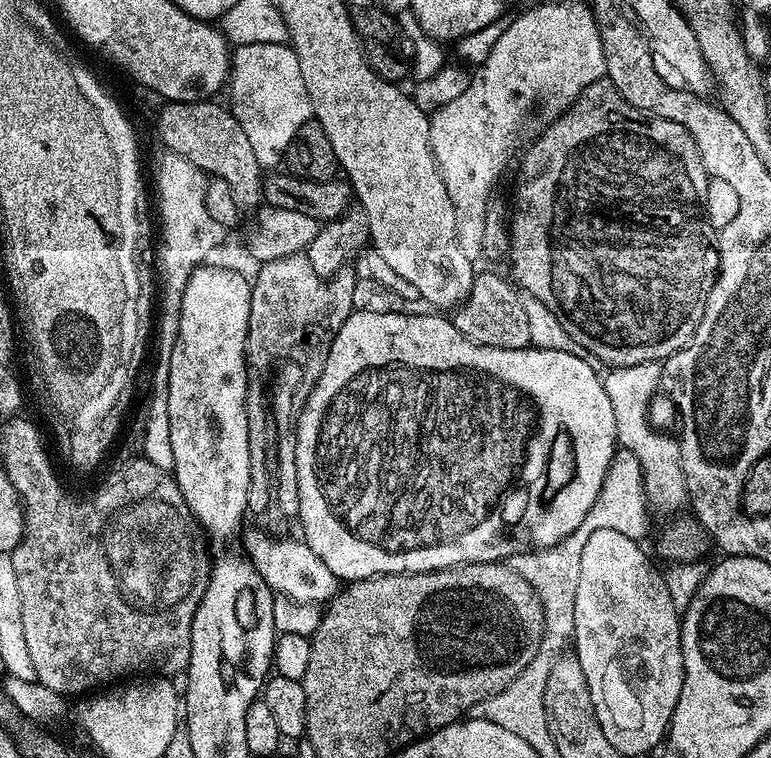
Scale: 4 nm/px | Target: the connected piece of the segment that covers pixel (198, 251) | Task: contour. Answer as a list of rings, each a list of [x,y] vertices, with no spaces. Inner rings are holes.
[[[161,151],[156,165],[152,168],[152,180],[156,183],[156,208],[160,211],[160,238],[158,234],[158,280],[164,283],[164,297],[159,297],[158,304],[164,309],[160,312],[160,353],[156,360],[156,381],[152,384],[152,401],[148,404],[148,417],[144,420],[144,452],[143,459],[150,461],[154,466],[171,470],[174,466],[174,450],[170,447],[170,406],[168,405],[168,367],[170,366],[170,354],[172,347],[176,345],[178,334],[178,322],[180,321],[180,307],[182,306],[182,294],[186,290],[186,282],[195,268],[201,267],[204,260],[224,240],[226,229],[210,218],[206,210],[206,196],[209,177],[190,158],[182,158],[182,154]]]

